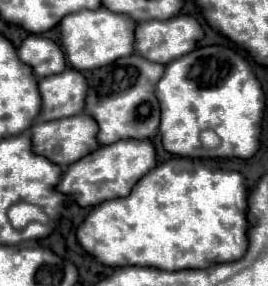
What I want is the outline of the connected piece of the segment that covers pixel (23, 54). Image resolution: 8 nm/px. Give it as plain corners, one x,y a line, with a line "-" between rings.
36,34
28,36
22,42
22,46
18,48
18,58
26,66
32,68
36,78
60,74
66,68
66,60
64,60
60,46
54,44
52,40
36,36

